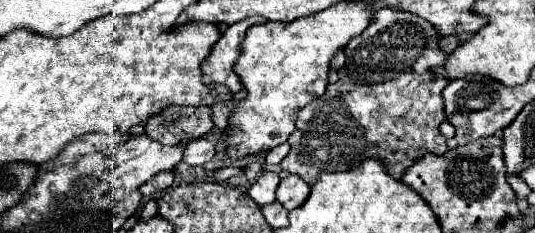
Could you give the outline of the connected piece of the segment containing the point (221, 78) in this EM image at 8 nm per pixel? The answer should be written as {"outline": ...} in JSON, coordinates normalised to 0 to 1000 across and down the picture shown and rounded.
{"outline":[[[475,77],[475,86],[452,86],[426,112],[426,129],[407,163],[407,189],[400,189],[400,215],[393,223],[389,258],[381,266],[381,361],[415,361],[441,421],[449,421],[452,361],[445,352],[445,326],[437,318],[434,283],[449,240],[449,189],[456,172],[460,129],[486,94],[493,86]]]}

